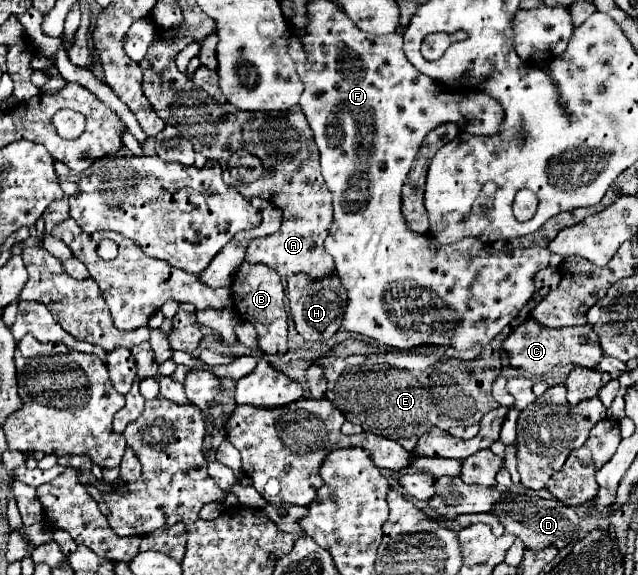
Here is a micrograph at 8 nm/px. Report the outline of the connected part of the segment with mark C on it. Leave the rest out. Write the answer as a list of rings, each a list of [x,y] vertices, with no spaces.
[[[527,320],[505,338],[501,348],[507,354],[511,368],[525,370],[533,376],[545,376],[553,366],[567,366],[567,364],[581,368],[595,368],[603,358],[603,348],[597,334],[593,332],[593,326],[549,328],[549,326],[541,326],[539,322]]]

